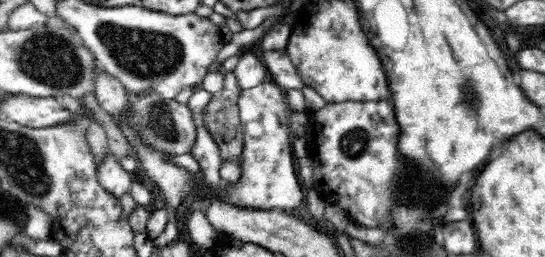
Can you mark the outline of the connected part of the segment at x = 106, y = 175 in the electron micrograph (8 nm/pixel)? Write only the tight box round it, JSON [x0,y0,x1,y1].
[98,153,135,201]

